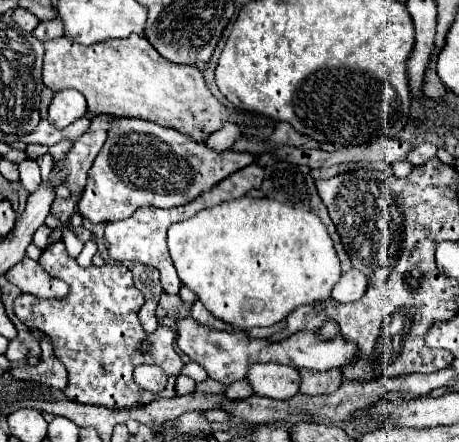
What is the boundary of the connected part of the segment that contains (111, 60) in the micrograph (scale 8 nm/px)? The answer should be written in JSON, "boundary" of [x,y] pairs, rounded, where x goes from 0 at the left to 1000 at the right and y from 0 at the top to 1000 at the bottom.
{"boundary":[[[285,79],[277,88],[237,88],[194,106],[172,102],[146,84],[102,93],[94,188],[115,206],[168,201],[181,210],[190,219],[190,265],[207,265],[216,256],[251,265],[298,265],[386,292],[390,301],[425,310],[429,319],[451,314],[495,274],[547,287],[577,287],[586,278],[582,265],[534,265],[534,256],[477,233],[451,201],[429,152],[364,138],[307,79]]]}

